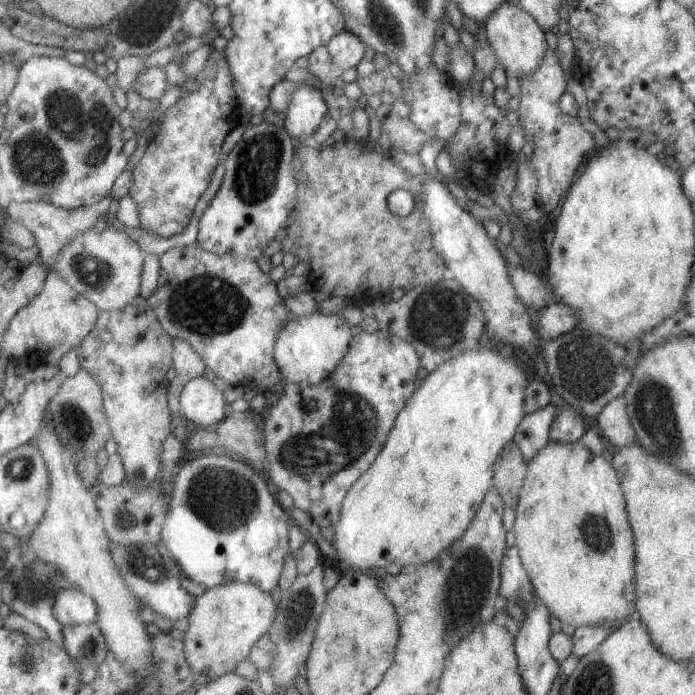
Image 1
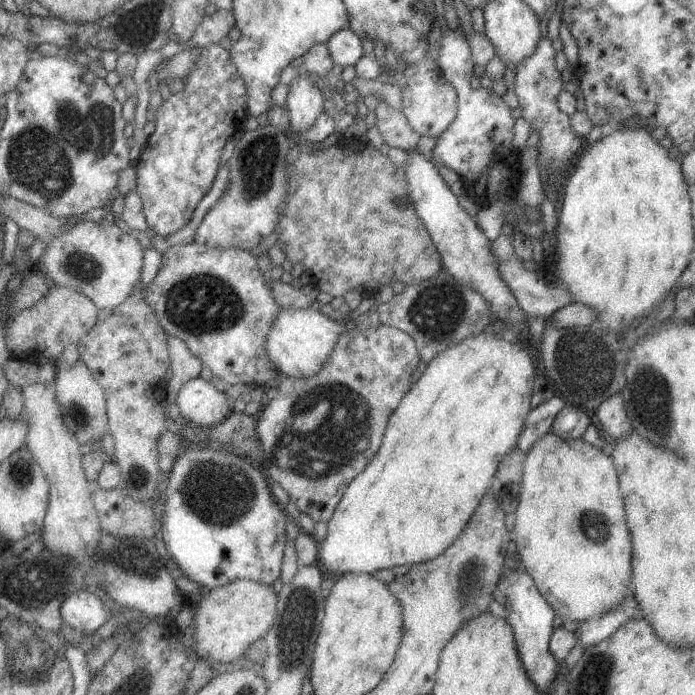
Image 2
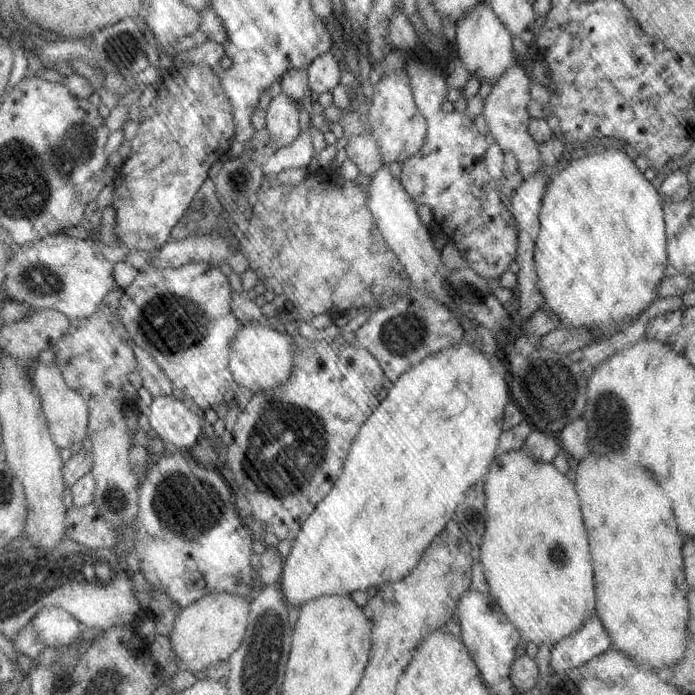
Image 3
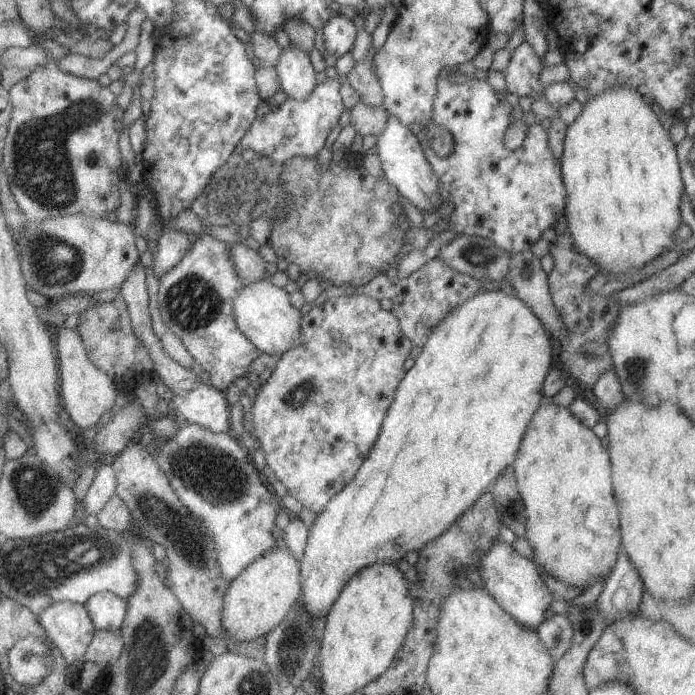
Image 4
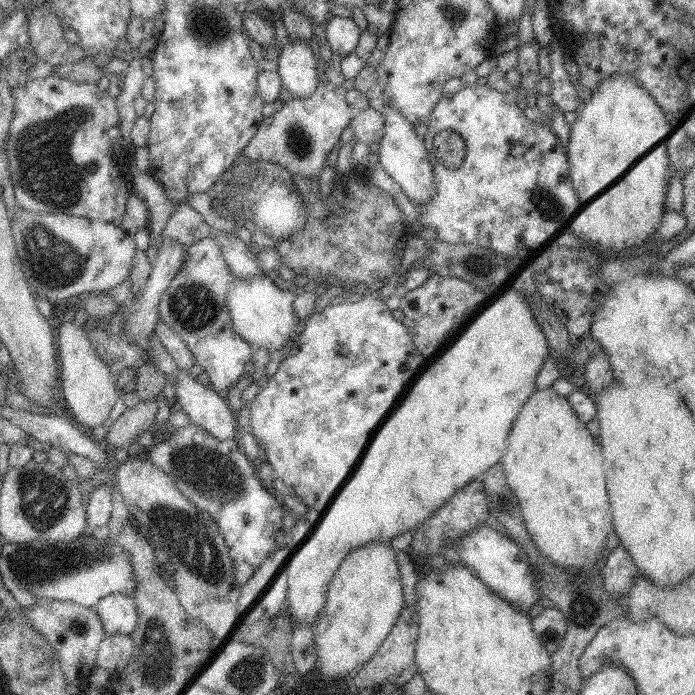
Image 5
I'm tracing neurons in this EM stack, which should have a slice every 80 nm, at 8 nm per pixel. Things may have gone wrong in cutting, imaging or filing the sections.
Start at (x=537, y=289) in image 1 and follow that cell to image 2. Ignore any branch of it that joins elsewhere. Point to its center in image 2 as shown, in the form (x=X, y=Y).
(x=538, y=299)

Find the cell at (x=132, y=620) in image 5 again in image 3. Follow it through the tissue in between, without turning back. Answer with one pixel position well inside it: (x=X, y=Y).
(x=55, y=627)

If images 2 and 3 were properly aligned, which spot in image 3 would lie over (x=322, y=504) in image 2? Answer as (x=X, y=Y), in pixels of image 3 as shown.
(x=290, y=527)

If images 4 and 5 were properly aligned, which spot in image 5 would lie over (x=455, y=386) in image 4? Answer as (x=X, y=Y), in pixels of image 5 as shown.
(x=442, y=375)

